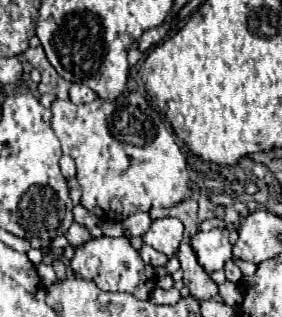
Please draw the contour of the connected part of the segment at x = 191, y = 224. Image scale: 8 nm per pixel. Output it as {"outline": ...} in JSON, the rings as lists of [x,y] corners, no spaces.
{"outline":[[[186,199],[174,207],[168,207],[168,209],[150,209],[150,217],[156,219],[156,217],[176,217],[184,223],[184,237],[186,241],[192,239],[192,235],[198,233],[198,217],[196,217],[196,211],[198,211],[198,203],[194,199]]]}

